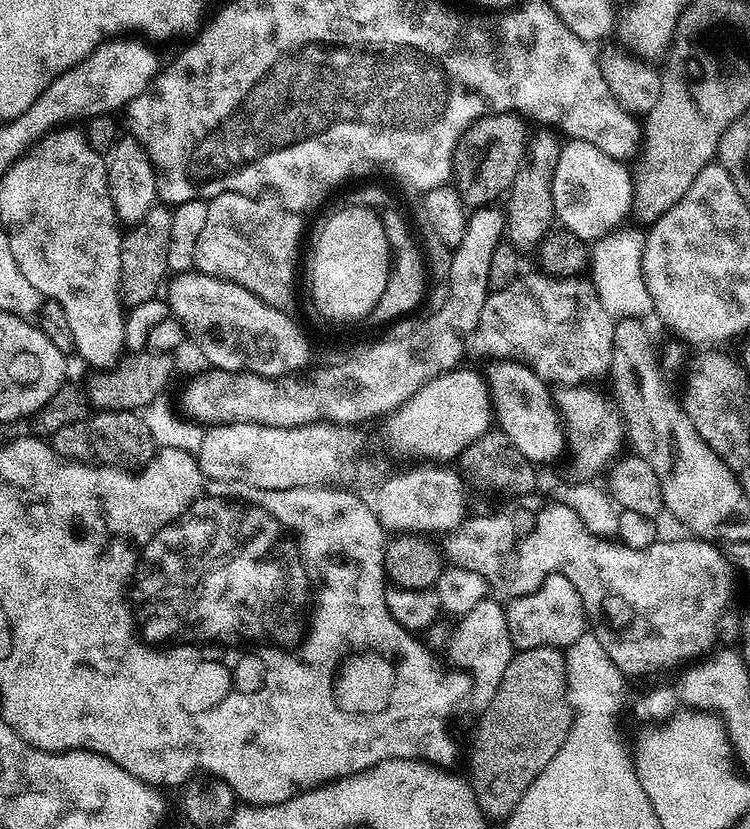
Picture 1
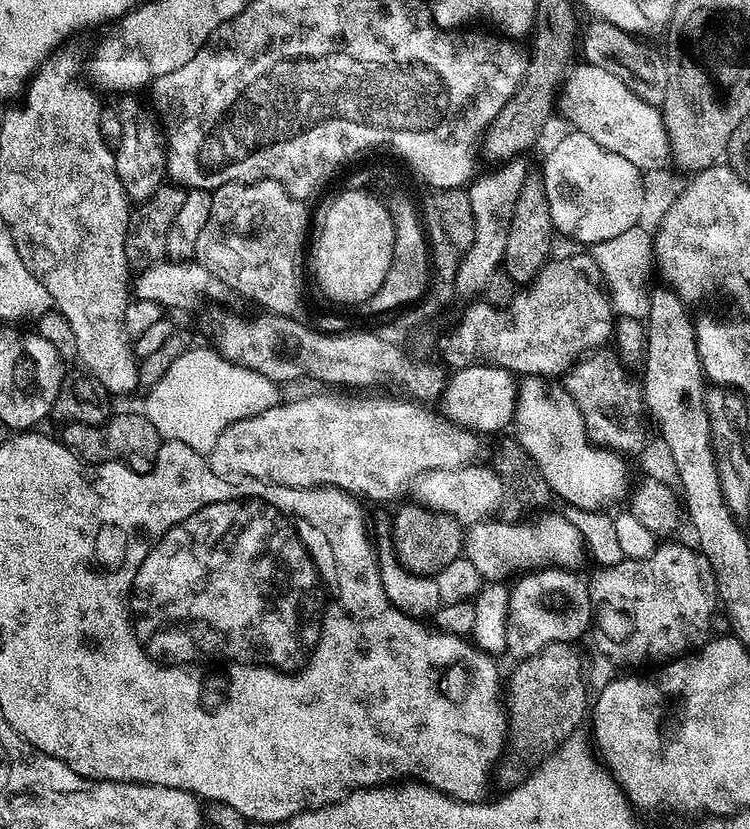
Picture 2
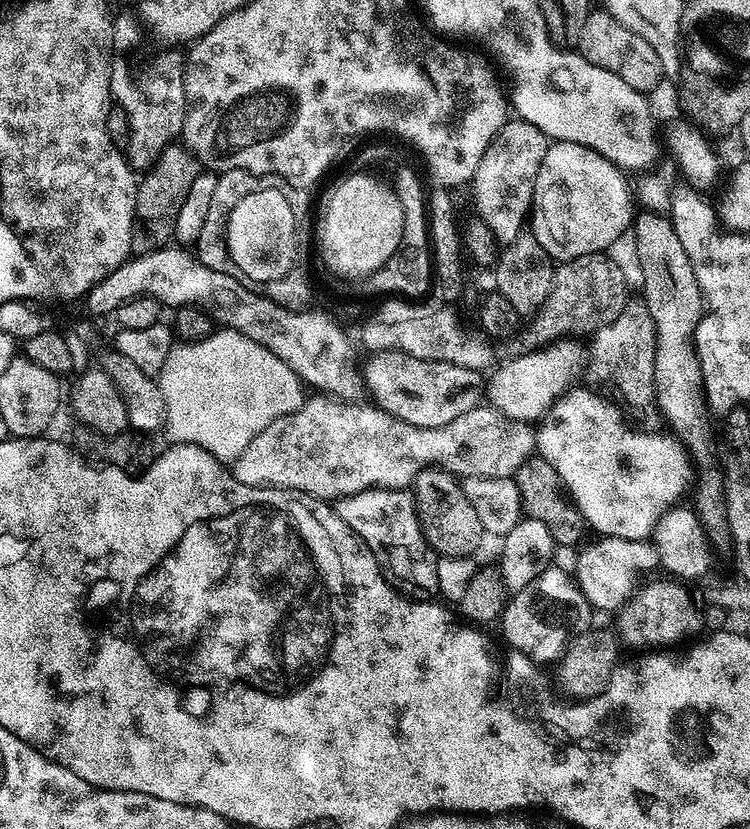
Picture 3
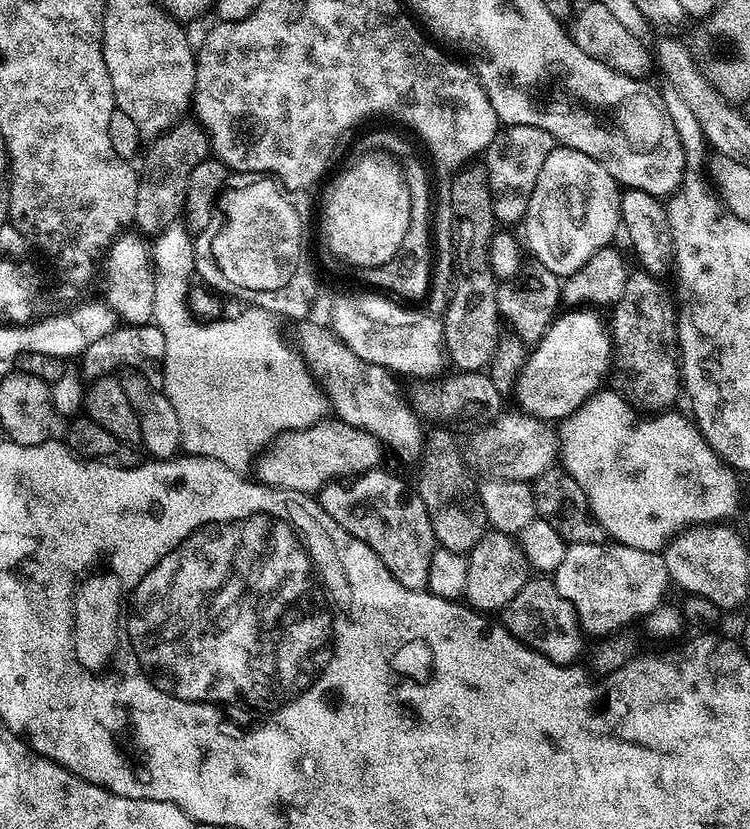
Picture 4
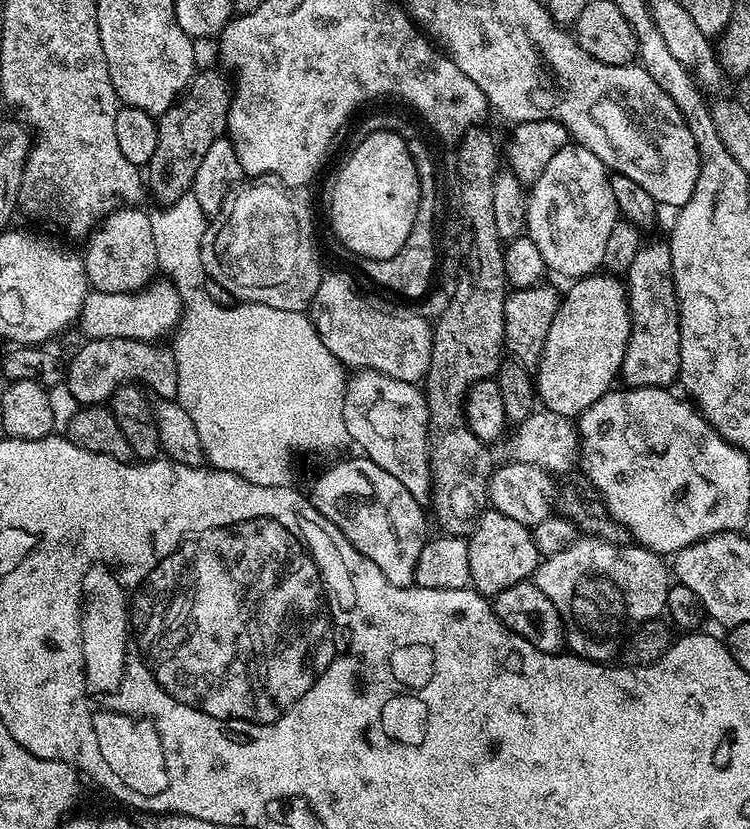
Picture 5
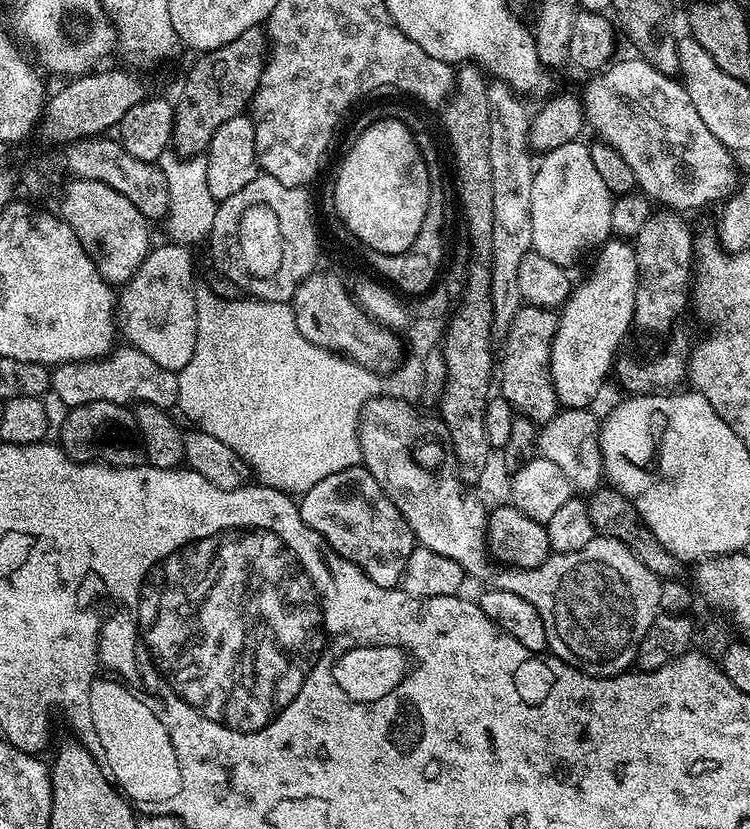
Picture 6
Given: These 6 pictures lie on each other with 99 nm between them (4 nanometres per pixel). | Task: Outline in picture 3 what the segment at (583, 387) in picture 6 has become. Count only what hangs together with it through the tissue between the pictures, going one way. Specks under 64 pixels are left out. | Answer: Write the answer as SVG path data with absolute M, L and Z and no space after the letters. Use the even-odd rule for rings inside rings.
M565 338L555 344L547 345L539 350L528 350L525 356L516 356L508 360L500 369L487 377L486 400L496 411L506 414L506 418L515 420L539 421L550 409L552 404L568 391L576 371L586 364L586 352L579 348L577 341Z

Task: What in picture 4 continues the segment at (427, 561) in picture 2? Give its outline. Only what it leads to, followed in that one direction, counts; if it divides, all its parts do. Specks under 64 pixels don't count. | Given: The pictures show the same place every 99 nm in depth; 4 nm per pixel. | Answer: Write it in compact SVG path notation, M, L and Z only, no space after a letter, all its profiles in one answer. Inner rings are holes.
M436 426L433 428L436 429L433 432L429 431L426 436L422 459L418 464L420 481L415 481L414 488L415 491L419 492L422 502L426 506L426 514L430 514L430 526L436 535L437 545L446 550L468 554L474 545L483 538L484 534L489 531L490 525L486 518L486 510L482 510L478 484L477 481L472 481L473 473L462 455L461 445L460 448L456 445L455 438L444 429L447 427Z

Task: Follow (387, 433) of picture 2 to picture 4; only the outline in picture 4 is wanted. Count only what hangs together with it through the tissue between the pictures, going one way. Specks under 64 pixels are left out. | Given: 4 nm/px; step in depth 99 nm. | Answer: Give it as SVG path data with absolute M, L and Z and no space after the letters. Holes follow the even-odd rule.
M504 410L495 420L477 428L468 440L468 448L466 444L466 460L477 473L481 472L481 477L531 482L557 463L558 436L547 420L519 410ZM325 418L309 428L275 436L255 461L254 476L259 483L272 488L316 494L327 484L373 471L379 465L376 463L380 460L380 450L382 444L372 433L350 426L345 420Z

